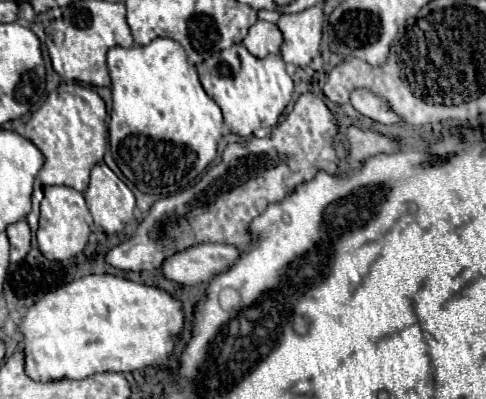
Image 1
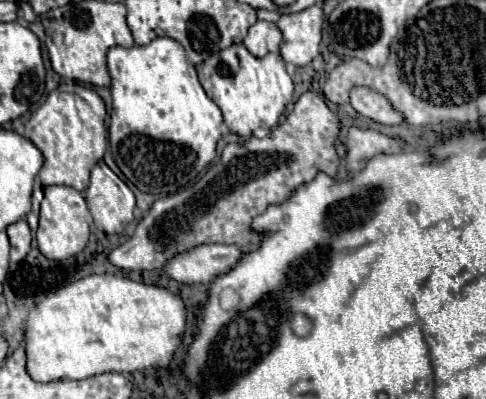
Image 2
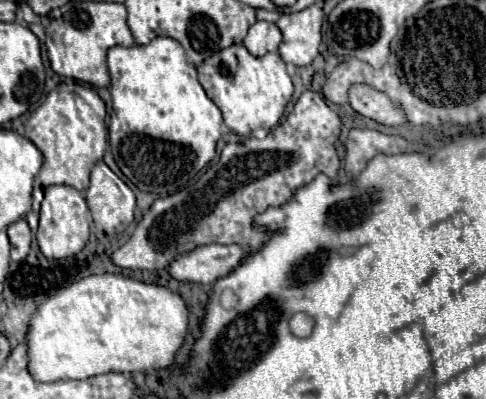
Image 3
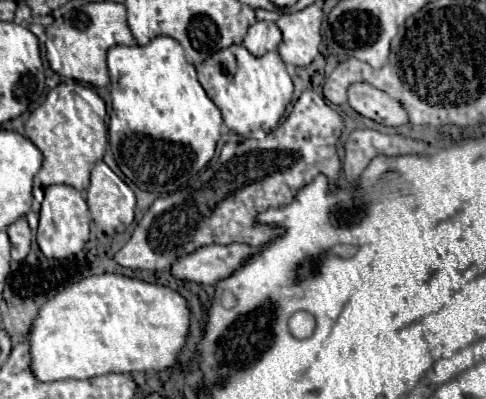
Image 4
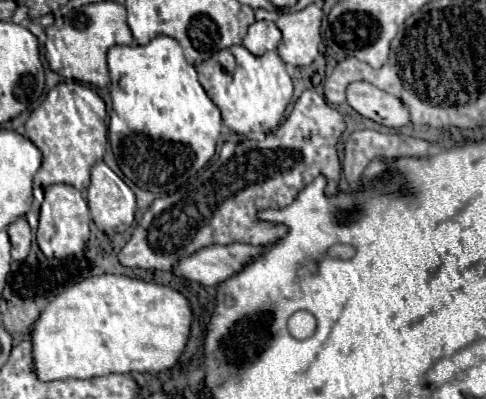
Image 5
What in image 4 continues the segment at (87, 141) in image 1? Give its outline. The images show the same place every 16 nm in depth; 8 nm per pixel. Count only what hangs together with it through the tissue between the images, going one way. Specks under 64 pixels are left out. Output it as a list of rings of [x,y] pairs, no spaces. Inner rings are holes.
[[[66,80],[50,90],[44,104],[38,106],[26,122],[26,138],[32,140],[44,156],[33,189],[44,190],[50,184],[68,184],[76,190],[86,190],[90,184],[90,170],[98,160],[102,160],[108,144],[108,128],[104,118],[106,106],[94,88]]]

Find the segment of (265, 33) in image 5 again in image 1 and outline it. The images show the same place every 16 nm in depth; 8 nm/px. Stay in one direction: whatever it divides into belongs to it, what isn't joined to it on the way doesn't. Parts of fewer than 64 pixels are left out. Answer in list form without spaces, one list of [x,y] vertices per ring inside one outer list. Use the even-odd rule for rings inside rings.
[[[258,20],[244,38],[244,46],[250,54],[256,58],[264,58],[268,54],[276,54],[282,46],[282,32],[276,24],[270,24],[266,20]]]

